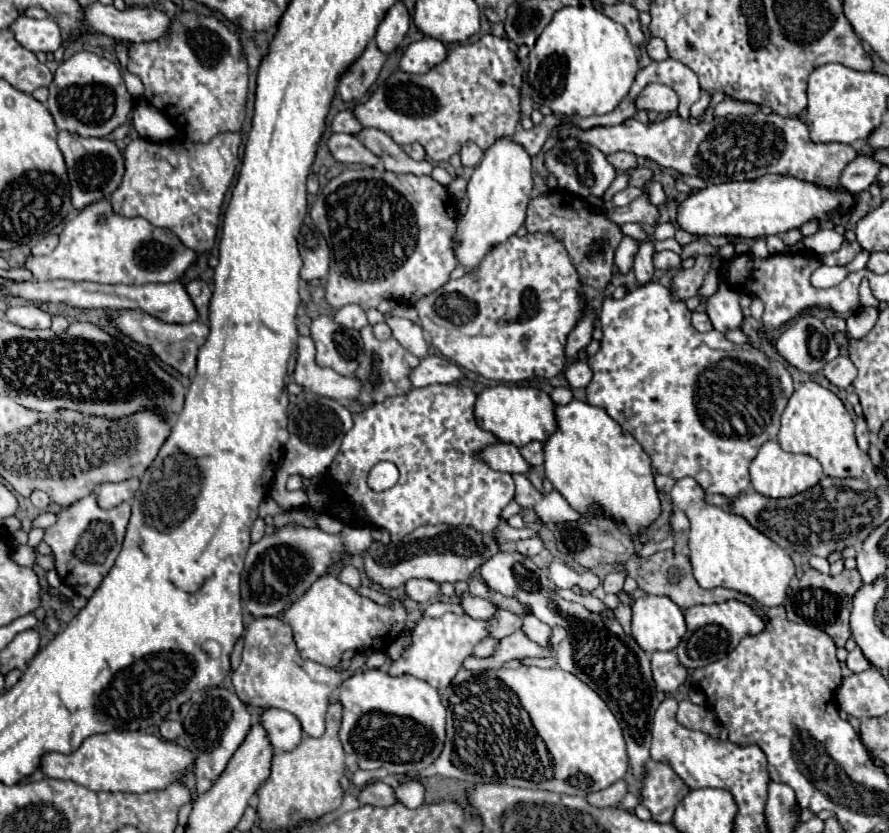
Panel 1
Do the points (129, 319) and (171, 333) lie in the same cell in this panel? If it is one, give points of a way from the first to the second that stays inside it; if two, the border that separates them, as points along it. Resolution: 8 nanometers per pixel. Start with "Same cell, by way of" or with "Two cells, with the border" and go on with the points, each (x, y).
Same cell, by way of (147, 341)

